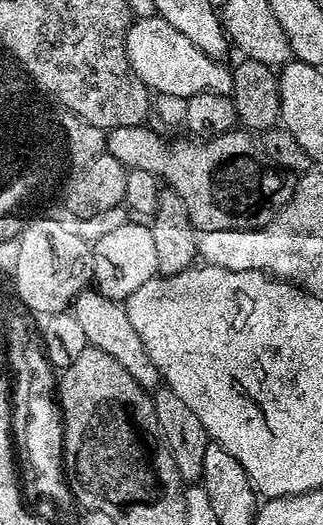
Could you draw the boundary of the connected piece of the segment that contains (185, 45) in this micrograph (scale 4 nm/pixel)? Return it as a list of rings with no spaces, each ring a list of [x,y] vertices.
[[[138,17],[131,22],[130,32],[126,34],[126,52],[130,58],[132,69],[144,81],[144,85],[150,88],[151,92],[159,95],[175,95],[181,99],[191,99],[193,95],[204,95],[213,93],[215,95],[229,96],[234,89],[234,77],[231,68],[225,62],[208,57],[184,37],[177,29],[172,29],[168,21],[157,17]]]

